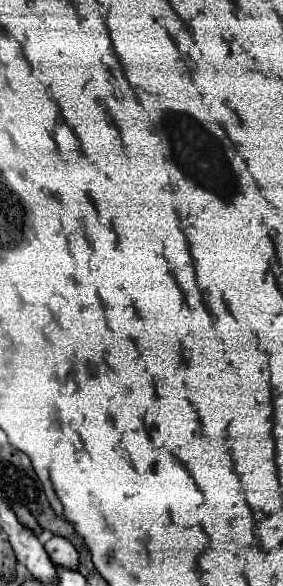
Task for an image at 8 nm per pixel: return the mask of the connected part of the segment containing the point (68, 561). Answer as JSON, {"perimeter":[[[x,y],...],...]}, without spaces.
{"perimeter":[[[54,535],[52,539],[46,541],[44,549],[48,551],[52,563],[64,565],[64,567],[70,567],[70,569],[78,567],[78,553],[76,553],[74,545],[68,539],[64,539],[60,535]]]}

